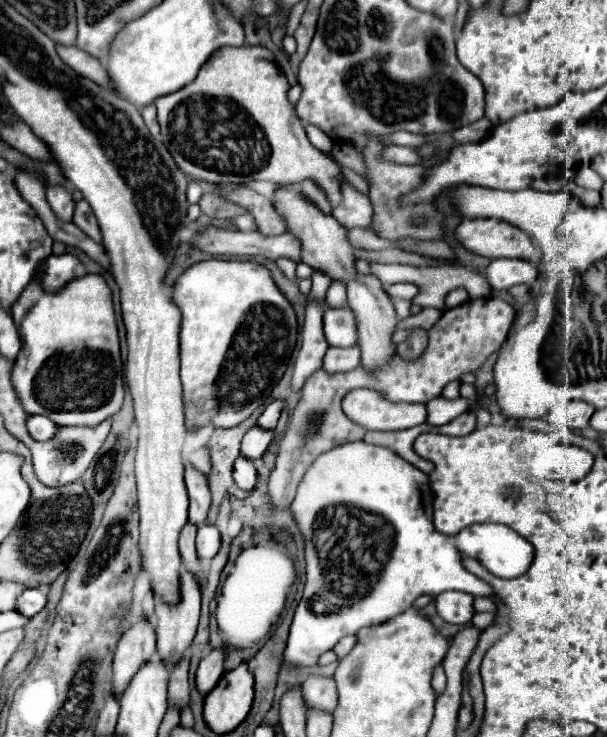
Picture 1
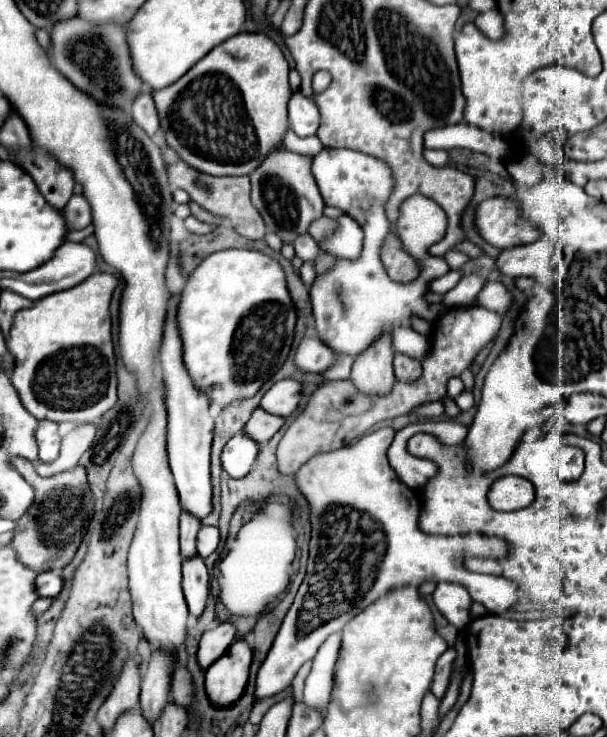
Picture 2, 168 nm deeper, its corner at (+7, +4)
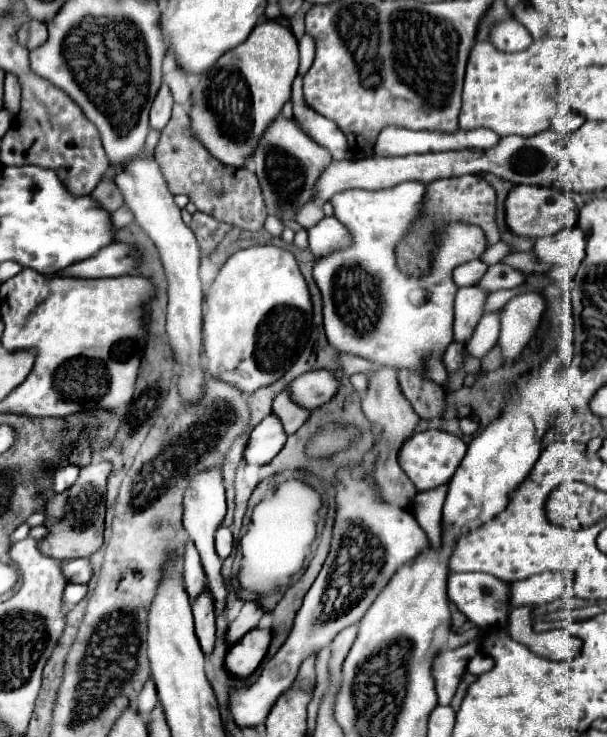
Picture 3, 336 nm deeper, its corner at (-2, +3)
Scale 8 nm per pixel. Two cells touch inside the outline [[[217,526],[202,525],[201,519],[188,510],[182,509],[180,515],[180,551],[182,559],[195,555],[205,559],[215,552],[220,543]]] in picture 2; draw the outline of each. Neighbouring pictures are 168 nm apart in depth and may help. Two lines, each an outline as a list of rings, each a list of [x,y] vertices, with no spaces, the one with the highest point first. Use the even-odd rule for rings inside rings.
[[[182,509],[180,515],[180,551],[182,559],[198,555],[196,549],[196,537],[202,528],[201,519],[188,510]]]
[[[202,525],[196,537],[196,549],[198,556],[205,559],[207,556],[215,552],[220,543],[220,532],[217,526],[207,526]]]

